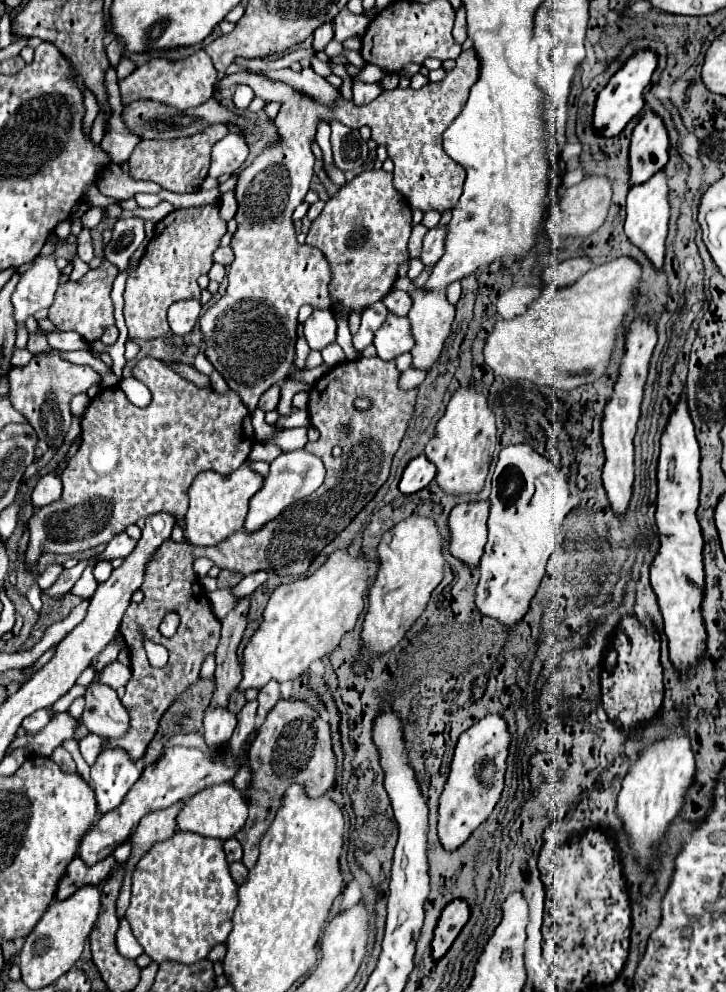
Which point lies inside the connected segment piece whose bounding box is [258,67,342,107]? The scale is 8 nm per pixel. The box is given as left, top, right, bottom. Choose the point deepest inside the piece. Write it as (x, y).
(307, 81)

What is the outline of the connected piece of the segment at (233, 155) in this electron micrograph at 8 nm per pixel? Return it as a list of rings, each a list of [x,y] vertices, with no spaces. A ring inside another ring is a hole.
[[[228,133],[212,149],[210,177],[218,179],[220,175],[232,175],[242,167],[248,157],[248,145],[240,133]]]

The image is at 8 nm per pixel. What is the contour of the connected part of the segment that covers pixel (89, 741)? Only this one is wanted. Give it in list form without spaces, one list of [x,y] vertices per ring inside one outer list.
[[[86,735],[84,739],[80,739],[80,753],[84,757],[84,761],[92,767],[98,759],[98,755],[102,753],[102,739],[98,735]]]

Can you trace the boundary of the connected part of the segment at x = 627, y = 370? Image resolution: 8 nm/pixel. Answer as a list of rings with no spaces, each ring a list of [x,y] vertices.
[[[634,321],[628,329],[626,337],[626,355],[620,367],[620,377],[614,387],[614,393],[604,409],[604,421],[602,421],[602,445],[606,449],[606,463],[604,463],[604,489],[608,493],[612,511],[618,519],[624,519],[630,501],[632,501],[632,489],[634,489],[634,435],[638,431],[638,419],[640,419],[640,407],[644,397],[644,385],[648,377],[648,365],[652,357],[652,349],[656,345],[656,327],[650,321]]]

